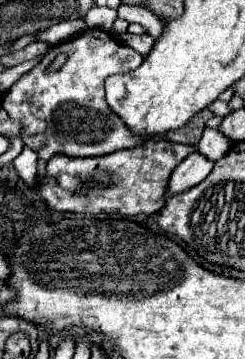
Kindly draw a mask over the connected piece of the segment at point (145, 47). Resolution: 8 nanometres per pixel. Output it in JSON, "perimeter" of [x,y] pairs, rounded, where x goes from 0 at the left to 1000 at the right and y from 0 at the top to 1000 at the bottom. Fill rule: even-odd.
{"perimeter":[[[510,89],[510,95],[469,95],[469,106],[478,106],[486,117],[510,117],[527,134],[559,139],[576,156],[600,156],[600,150],[624,139],[624,128],[633,128],[633,106],[616,106],[608,95],[543,100],[543,95]]]}

